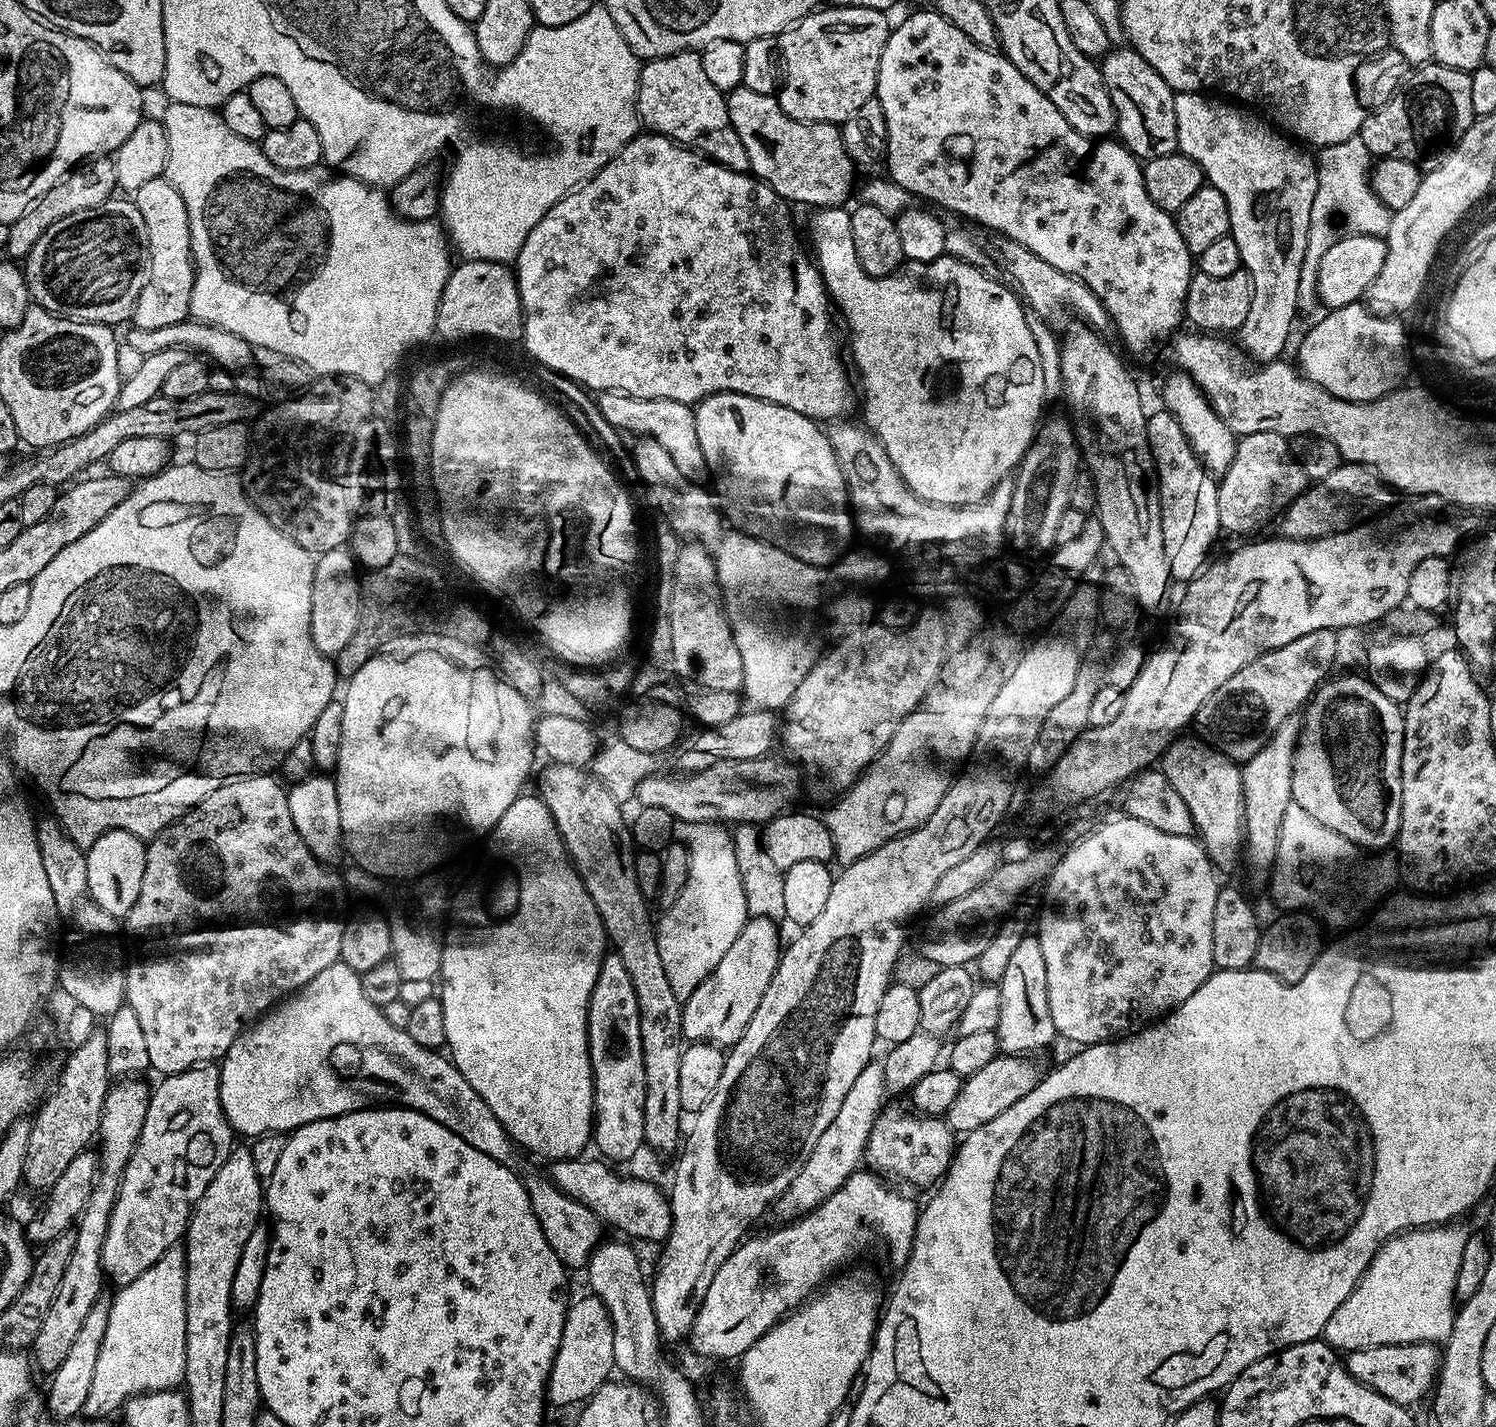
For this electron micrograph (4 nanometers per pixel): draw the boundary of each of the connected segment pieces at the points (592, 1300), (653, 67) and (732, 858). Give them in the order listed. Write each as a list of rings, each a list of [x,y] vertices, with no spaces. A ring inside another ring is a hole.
[[[587,1296],[568,1309],[568,1318],[564,1321],[564,1342],[560,1345],[560,1355],[548,1378],[546,1400],[549,1405],[557,1404],[560,1408],[567,1404],[579,1405],[609,1379],[608,1371],[613,1371],[610,1351],[612,1322],[606,1322],[608,1310],[602,1310],[604,1304],[596,1296]]]
[[[685,54],[682,56],[663,56],[660,60],[651,61],[647,65],[648,68],[639,73],[636,81],[636,98],[634,101],[634,112],[638,117],[640,115],[639,123],[645,128],[652,128],[654,131],[664,132],[666,135],[674,135],[679,140],[685,140],[690,145],[704,149],[709,155],[716,157],[720,161],[740,162],[744,160],[744,151],[742,150],[742,142],[738,142],[738,134],[734,134],[734,126],[730,126],[730,110],[728,109],[728,102],[726,97],[718,94],[718,90],[714,90],[714,85],[710,83],[710,78],[706,78],[706,70],[704,69],[703,59],[696,54]]]
[[[711,820],[684,822],[679,825],[678,840],[688,853],[686,882],[678,898],[669,908],[660,912],[660,921],[656,920],[654,924],[658,958],[662,958],[662,970],[666,970],[670,990],[674,990],[674,994],[682,1002],[688,1002],[698,991],[700,984],[716,969],[718,962],[722,962],[726,950],[730,950],[734,938],[742,934],[744,925],[750,919],[744,893],[742,860],[736,857],[736,844],[732,841],[731,834],[724,828],[727,827],[723,823]]]

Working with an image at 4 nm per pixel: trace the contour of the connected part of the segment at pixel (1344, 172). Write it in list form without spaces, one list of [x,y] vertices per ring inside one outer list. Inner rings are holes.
[[[1363,131],[1350,134],[1329,144],[1318,144],[1311,149],[1314,166],[1318,170],[1318,190],[1310,210],[1306,242],[1302,246],[1301,269],[1312,270],[1322,252],[1342,238],[1351,236],[1383,237],[1389,213],[1372,200],[1365,183],[1365,164],[1370,149]]]

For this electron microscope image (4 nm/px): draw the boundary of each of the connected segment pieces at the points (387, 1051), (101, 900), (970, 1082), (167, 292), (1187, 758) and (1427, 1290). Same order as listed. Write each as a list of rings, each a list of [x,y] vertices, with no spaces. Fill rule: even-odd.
[[[337,962],[326,966],[320,974],[314,974],[314,978],[305,988],[301,988],[299,992],[293,992],[291,996],[281,1000],[279,1004],[275,1005],[274,1010],[265,1012],[251,1027],[241,1032],[237,1040],[228,1047],[228,1051],[219,1065],[221,1106],[225,1118],[229,1120],[232,1126],[233,1133],[251,1133],[251,1137],[254,1138],[263,1136],[265,1132],[283,1132],[286,1134],[291,1130],[301,1128],[303,1124],[309,1124],[315,1120],[325,1120],[331,1116],[341,1116],[346,1112],[354,1112],[357,1108],[367,1105],[369,1102],[387,1102],[392,1106],[413,1108],[416,1112],[434,1118],[434,1122],[454,1130],[466,1142],[470,1142],[470,1146],[482,1150],[490,1158],[503,1161],[505,1159],[504,1146],[507,1139],[498,1131],[497,1125],[493,1123],[491,1112],[483,1098],[472,1089],[470,1082],[466,1082],[464,1075],[456,1069],[455,1064],[447,1055],[439,1056],[441,1054],[439,1051],[427,1048],[425,1044],[417,1042],[408,1033],[407,1027],[390,1022],[390,1018],[386,1018],[383,1007],[379,1003],[375,1004],[364,993],[364,984],[360,980],[363,980],[361,973],[353,970],[347,962]]]
[[[105,828],[104,832],[91,846],[86,849],[86,869],[88,868],[87,895],[91,896],[99,908],[106,910],[113,918],[127,917],[128,911],[132,908],[138,898],[138,890],[142,890],[142,874],[146,874],[146,854],[148,849],[145,841],[140,837],[126,831],[124,828]]]
[[[997,1054],[982,1070],[967,1077],[961,1086],[961,1092],[954,1098],[946,1113],[946,1119],[958,1134],[967,1134],[986,1126],[1002,1110],[1010,1110],[1018,1098],[1030,1094],[1034,1086],[1038,1086],[1042,1079],[1042,1071],[1035,1064],[1033,1057],[1028,1054]]]
[[[150,178],[150,182],[135,185],[134,199],[146,222],[148,235],[148,273],[138,290],[127,323],[132,323],[136,334],[163,330],[170,322],[178,322],[188,312],[191,292],[191,258],[189,256],[187,218],[184,207],[164,178]]]
[[[1177,738],[1169,744],[1158,761],[1159,771],[1190,808],[1195,831],[1208,853],[1208,859],[1217,869],[1232,868],[1236,860],[1238,864],[1244,835],[1241,765],[1225,755],[1212,756],[1211,750],[1200,740],[1184,739]]]
[[[1416,1226],[1403,1234],[1389,1235],[1373,1254],[1360,1283],[1334,1310],[1334,1314],[1330,1314],[1330,1322],[1326,1322],[1322,1333],[1323,1340],[1337,1350],[1387,1344],[1439,1345],[1447,1341],[1458,1311],[1455,1283],[1462,1266],[1463,1250],[1470,1242],[1462,1229],[1452,1227],[1456,1226]]]

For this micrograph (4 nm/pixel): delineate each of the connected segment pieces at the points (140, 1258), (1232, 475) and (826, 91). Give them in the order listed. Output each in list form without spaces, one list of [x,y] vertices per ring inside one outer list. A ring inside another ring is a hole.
[[[168,1092],[150,1096],[146,1122],[136,1143],[140,1152],[134,1150],[136,1160],[130,1158],[126,1166],[100,1251],[100,1263],[106,1266],[107,1275],[108,1272],[112,1275],[116,1286],[134,1282],[138,1274],[162,1258],[167,1248],[181,1243],[192,1219],[192,1209],[234,1147],[234,1136],[220,1136],[220,1140],[224,1140],[220,1152],[200,1152],[200,1148],[208,1144],[208,1136],[192,1136],[192,1104],[184,1100],[180,1124],[176,1124],[176,1144],[168,1148],[168,1144],[160,1140],[160,1104],[164,1104],[164,1096],[168,1096]],[[124,1240],[132,1240],[132,1244],[124,1244]]]
[[[1273,431],[1250,434],[1239,441],[1235,463],[1224,481],[1220,517],[1224,519],[1225,529],[1241,541],[1264,540],[1268,535],[1275,535],[1314,487],[1313,474],[1298,462],[1291,439]]]
[[[848,2],[844,6],[828,4],[787,29],[782,36],[782,56],[786,61],[786,87],[782,92],[784,109],[799,120],[843,122],[854,110],[858,110],[858,106],[862,106],[862,102],[873,99],[880,86],[880,63],[894,27],[893,21],[888,21],[888,16],[885,9],[858,6],[855,2]]]

